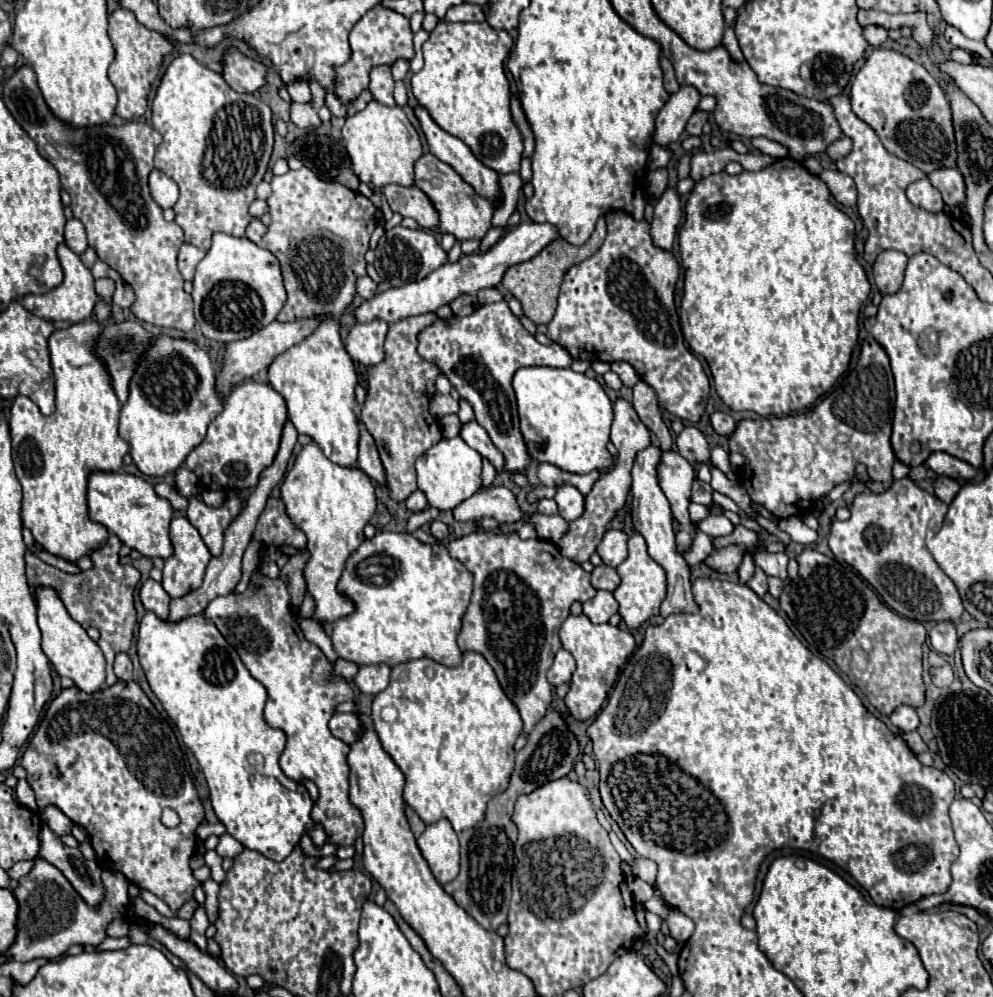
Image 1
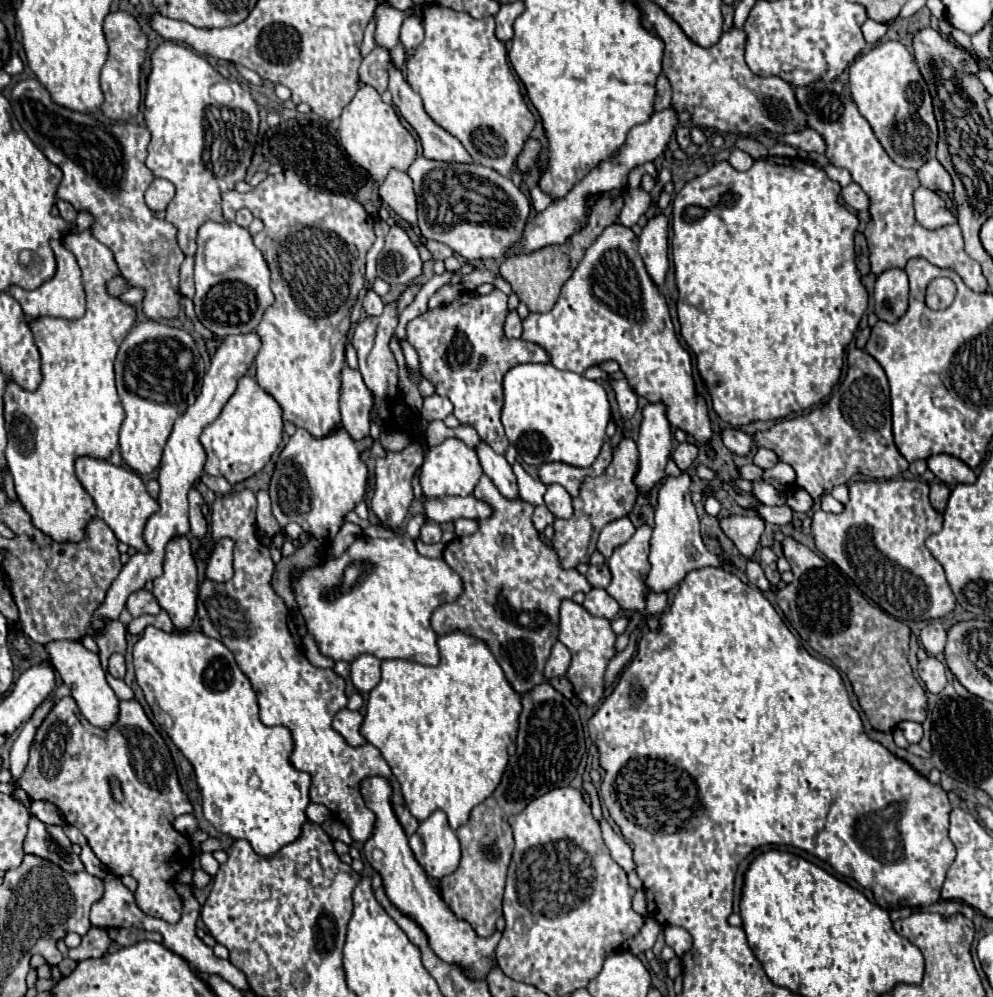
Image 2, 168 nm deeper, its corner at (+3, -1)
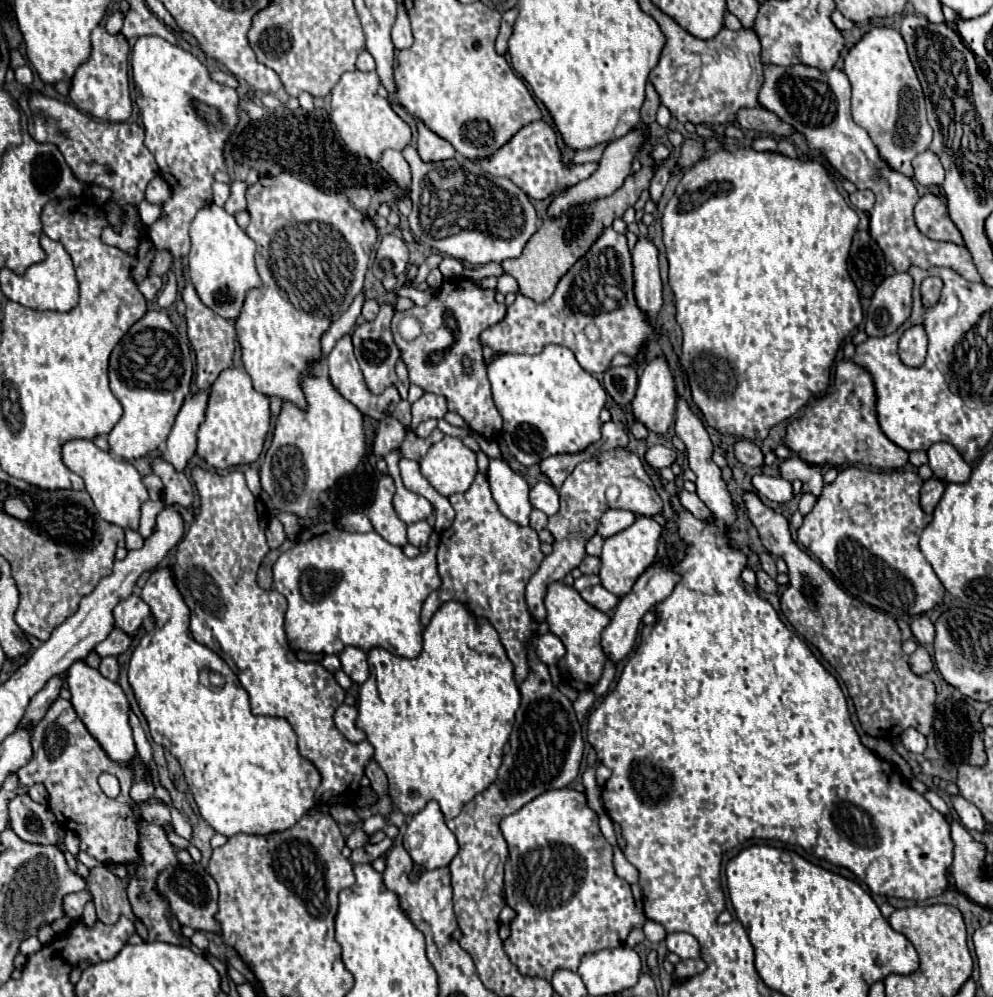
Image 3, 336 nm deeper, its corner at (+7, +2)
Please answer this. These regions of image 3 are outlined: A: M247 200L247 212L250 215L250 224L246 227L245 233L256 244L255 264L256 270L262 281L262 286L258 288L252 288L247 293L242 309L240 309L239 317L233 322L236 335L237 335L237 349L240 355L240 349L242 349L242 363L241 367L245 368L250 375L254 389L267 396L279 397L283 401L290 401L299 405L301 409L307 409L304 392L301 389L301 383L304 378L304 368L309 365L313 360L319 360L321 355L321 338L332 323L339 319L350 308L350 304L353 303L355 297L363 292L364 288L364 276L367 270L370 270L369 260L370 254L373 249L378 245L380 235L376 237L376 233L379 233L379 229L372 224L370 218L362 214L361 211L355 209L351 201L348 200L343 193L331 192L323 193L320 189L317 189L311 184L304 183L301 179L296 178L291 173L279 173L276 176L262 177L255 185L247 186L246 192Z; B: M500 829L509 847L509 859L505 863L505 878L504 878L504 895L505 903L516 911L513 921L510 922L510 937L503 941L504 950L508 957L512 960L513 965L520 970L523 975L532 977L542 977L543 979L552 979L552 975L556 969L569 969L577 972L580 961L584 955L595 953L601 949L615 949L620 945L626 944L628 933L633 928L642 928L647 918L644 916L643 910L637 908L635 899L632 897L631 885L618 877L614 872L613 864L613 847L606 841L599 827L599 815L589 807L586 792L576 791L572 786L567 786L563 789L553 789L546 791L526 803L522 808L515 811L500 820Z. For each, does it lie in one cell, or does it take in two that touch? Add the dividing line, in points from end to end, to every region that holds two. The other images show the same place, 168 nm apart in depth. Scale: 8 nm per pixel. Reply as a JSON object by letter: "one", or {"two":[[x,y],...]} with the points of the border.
{"A":"one","B":"one"}

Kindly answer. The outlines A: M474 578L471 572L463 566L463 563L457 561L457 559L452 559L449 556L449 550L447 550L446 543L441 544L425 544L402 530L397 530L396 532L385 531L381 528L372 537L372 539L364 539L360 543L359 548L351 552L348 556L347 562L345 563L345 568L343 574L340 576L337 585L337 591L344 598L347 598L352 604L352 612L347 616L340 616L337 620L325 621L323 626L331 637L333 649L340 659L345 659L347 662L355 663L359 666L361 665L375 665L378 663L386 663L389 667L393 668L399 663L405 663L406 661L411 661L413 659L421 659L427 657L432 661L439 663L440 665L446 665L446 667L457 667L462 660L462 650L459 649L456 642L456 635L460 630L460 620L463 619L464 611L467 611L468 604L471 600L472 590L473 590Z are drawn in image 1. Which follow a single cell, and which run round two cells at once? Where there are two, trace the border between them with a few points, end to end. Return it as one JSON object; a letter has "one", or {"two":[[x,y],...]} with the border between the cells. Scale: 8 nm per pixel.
{"A":"one"}

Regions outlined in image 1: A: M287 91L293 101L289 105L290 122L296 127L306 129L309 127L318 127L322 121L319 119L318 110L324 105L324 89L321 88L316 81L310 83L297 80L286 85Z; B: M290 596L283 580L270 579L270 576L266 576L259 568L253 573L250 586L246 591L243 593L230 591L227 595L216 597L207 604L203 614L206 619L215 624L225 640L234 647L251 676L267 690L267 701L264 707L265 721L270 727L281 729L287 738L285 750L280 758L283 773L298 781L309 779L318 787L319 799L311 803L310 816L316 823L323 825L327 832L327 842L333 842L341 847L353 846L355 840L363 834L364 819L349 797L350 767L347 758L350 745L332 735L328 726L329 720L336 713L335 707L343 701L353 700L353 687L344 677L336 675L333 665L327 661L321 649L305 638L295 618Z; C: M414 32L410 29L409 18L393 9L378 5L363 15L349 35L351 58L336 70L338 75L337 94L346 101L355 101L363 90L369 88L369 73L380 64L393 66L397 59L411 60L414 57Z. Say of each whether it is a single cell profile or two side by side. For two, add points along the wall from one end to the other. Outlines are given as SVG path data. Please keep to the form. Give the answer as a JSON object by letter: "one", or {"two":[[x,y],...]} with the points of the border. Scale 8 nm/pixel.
{"A":{"two":[[309,83],[310,99],[307,102],[293,101]]},"B":"one","C":"one"}

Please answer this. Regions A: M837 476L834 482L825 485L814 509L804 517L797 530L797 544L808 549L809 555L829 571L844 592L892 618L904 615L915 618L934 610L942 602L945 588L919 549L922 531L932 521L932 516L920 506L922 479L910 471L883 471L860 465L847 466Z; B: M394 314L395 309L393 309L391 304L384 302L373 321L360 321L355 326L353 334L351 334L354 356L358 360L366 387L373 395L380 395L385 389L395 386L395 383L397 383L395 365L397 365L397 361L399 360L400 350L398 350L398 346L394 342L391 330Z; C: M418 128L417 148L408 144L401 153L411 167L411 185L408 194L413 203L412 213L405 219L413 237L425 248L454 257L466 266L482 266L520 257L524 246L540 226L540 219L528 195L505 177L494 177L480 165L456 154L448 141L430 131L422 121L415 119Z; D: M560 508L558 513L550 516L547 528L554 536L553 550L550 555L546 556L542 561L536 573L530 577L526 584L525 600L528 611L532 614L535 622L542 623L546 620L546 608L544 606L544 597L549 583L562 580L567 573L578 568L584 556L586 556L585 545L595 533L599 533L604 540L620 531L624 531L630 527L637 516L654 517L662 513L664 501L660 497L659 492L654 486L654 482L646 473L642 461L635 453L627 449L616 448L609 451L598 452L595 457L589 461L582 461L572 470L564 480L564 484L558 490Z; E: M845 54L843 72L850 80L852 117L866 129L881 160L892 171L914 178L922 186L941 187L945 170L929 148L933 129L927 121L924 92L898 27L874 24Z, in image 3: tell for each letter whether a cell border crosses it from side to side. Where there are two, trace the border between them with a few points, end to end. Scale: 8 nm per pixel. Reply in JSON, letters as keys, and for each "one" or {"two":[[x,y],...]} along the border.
{"A":"one","B":"one","C":{"two":[[417,148],[417,154],[427,162],[445,160],[457,155]]},"D":{"two":[[637,515],[632,510],[626,508],[609,508],[598,519],[597,531]]},"E":{"two":[[928,148],[919,152],[911,160],[913,177]]}}

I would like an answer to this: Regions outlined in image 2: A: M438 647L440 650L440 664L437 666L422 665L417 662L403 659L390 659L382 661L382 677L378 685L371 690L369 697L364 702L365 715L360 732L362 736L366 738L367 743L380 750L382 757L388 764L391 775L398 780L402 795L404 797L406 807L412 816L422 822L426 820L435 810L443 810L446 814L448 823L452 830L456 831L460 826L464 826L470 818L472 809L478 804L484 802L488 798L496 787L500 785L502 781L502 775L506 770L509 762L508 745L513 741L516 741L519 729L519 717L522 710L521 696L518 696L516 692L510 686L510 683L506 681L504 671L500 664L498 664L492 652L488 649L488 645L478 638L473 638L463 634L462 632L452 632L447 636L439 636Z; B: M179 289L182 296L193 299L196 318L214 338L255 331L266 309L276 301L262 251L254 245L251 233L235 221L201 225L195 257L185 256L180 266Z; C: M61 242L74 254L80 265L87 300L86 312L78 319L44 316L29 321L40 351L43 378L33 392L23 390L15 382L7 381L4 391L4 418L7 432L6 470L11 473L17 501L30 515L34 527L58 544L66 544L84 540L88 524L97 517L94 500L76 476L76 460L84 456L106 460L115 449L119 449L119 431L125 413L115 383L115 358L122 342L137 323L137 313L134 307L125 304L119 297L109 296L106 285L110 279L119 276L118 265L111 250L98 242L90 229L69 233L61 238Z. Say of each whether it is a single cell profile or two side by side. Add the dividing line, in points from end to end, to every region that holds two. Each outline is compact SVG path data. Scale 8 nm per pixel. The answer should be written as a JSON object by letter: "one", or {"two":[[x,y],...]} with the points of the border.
{"A":"one","B":{"two":[[195,257],[192,270],[194,283],[193,298]]},"C":"one"}

